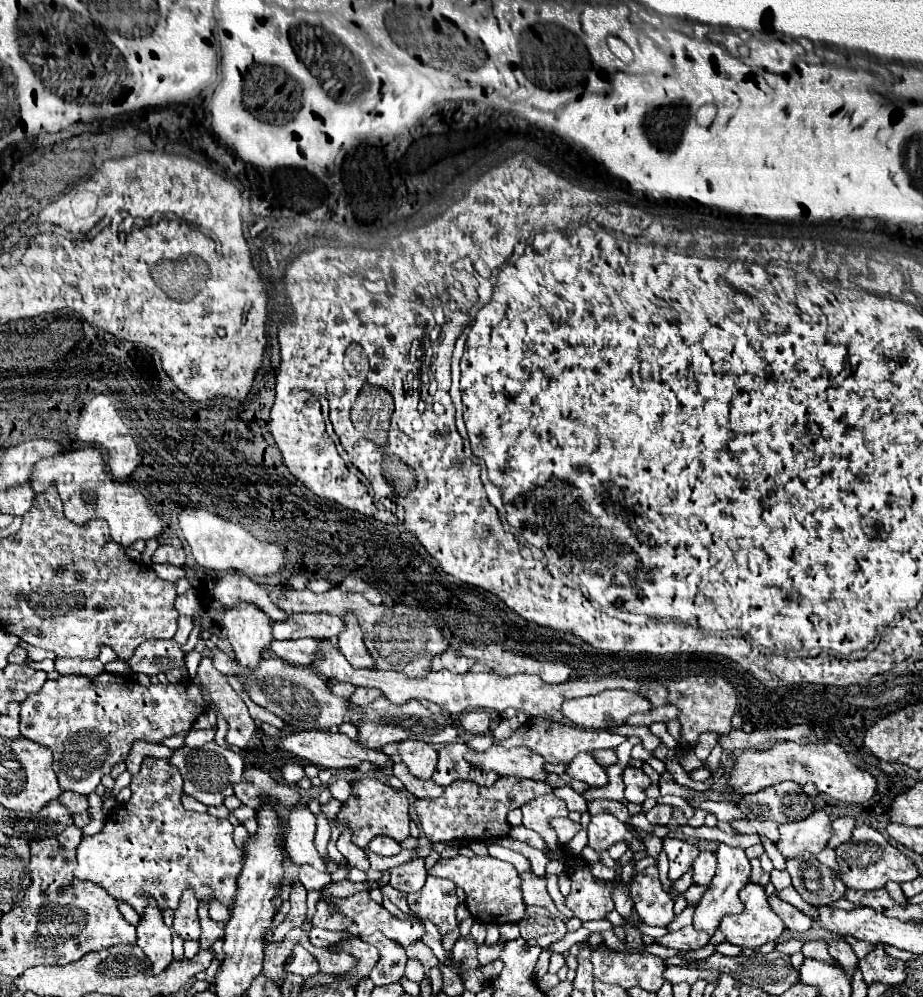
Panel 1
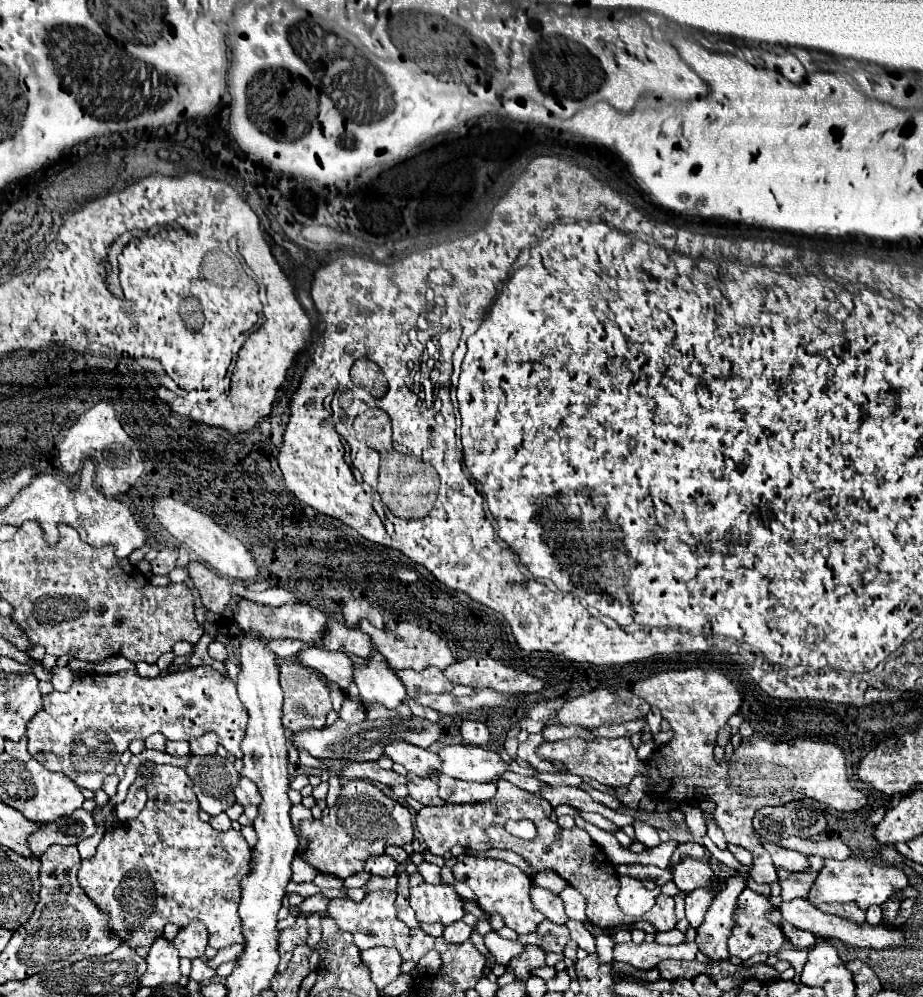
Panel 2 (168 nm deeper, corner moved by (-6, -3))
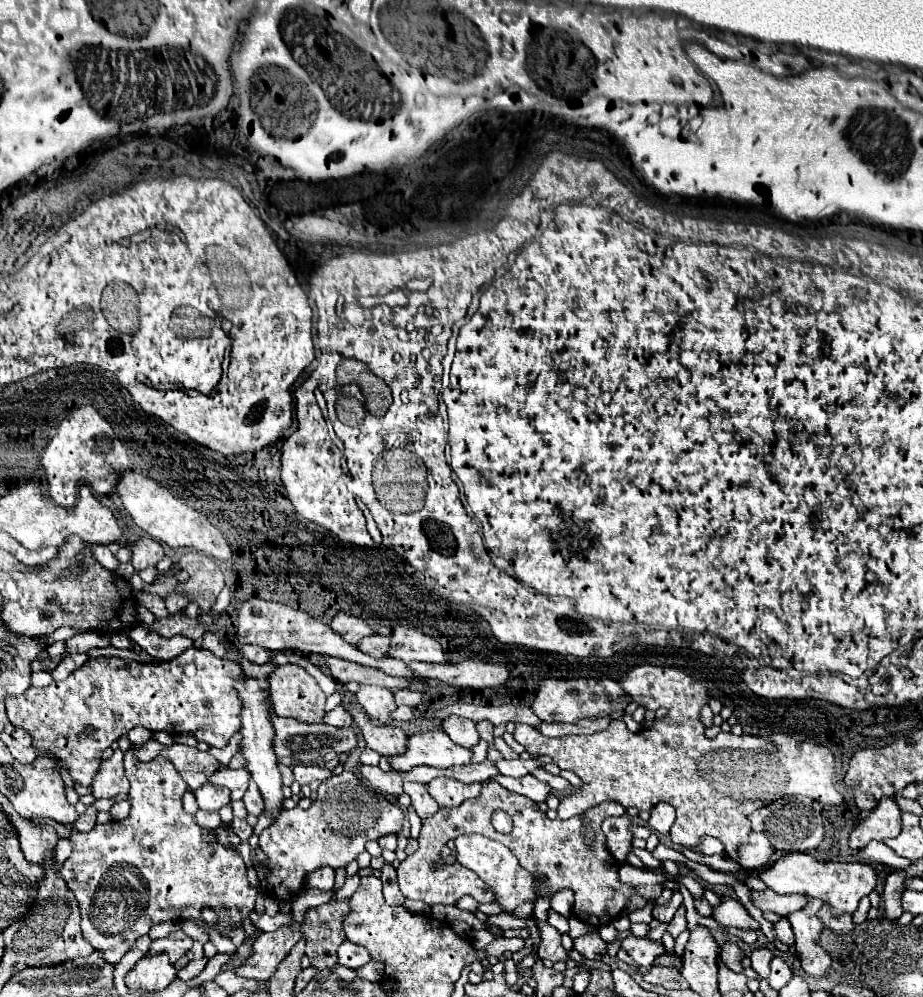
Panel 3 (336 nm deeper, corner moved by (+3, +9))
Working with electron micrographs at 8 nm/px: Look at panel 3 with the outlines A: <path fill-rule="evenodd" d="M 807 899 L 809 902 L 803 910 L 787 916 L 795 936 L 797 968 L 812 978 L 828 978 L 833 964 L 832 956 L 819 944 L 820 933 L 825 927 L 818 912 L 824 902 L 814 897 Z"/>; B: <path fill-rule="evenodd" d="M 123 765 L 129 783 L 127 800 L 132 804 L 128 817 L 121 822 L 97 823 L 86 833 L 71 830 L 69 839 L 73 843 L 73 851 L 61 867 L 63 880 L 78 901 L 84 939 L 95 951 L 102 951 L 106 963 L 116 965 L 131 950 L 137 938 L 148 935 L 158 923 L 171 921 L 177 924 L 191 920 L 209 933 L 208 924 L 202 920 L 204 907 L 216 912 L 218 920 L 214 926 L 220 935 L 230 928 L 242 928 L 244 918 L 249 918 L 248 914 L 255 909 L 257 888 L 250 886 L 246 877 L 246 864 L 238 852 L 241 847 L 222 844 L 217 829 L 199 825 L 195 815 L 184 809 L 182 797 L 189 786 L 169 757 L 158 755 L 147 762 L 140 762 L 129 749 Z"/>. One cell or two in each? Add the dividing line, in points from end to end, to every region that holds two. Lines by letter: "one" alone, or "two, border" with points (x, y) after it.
A: one
B: one

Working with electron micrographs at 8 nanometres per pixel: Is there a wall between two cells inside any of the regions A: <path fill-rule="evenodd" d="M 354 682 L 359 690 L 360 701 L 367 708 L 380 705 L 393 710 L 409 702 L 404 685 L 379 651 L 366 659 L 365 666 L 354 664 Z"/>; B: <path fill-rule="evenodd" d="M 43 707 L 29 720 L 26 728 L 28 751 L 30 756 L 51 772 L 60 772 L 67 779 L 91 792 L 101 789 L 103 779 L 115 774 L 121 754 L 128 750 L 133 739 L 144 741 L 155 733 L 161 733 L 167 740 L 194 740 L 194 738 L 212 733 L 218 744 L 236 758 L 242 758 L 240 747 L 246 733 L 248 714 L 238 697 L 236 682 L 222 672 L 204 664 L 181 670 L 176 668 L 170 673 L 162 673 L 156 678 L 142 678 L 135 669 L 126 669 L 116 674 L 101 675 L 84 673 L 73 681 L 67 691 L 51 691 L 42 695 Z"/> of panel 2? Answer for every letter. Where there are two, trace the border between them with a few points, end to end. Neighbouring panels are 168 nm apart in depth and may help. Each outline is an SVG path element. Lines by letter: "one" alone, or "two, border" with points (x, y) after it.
A: one
B: one

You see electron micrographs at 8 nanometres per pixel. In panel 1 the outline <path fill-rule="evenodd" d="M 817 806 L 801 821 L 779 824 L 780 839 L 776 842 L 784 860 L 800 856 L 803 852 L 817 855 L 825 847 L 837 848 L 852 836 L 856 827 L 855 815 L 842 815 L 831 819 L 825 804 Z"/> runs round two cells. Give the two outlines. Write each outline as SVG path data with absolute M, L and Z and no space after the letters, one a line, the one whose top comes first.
M825 804L817 806L801 821L779 824L780 839L776 842L784 860L800 856L803 852L817 855L827 847L833 836L833 820Z
M848 814L842 815L837 819L833 820L833 836L829 839L829 844L827 847L837 848L841 843L847 841L850 836L852 836L852 831L856 827L855 825L855 815L851 815L851 817L847 817Z

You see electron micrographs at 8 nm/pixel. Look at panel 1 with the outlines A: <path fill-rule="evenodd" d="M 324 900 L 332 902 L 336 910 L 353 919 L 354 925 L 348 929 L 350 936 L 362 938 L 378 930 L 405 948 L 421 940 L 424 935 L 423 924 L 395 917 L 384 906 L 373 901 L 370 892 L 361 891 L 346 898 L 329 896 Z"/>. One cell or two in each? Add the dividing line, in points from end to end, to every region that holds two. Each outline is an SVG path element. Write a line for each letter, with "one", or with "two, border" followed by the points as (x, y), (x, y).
A: one

